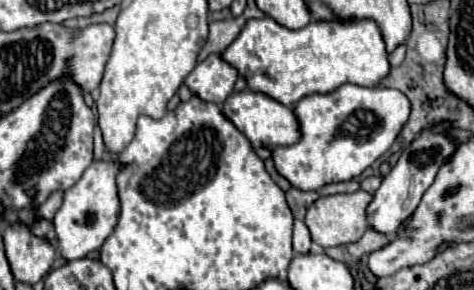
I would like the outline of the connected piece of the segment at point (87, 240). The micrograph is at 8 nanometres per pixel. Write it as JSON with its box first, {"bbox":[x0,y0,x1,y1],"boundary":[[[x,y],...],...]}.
{"bbox":[53,162,119,260],"boundary":[[[93,162],[81,180],[65,192],[65,200],[55,214],[53,226],[57,234],[57,250],[65,260],[79,260],[87,254],[99,250],[117,224],[119,214],[119,196],[115,186],[115,176],[119,166],[111,162]]]}

